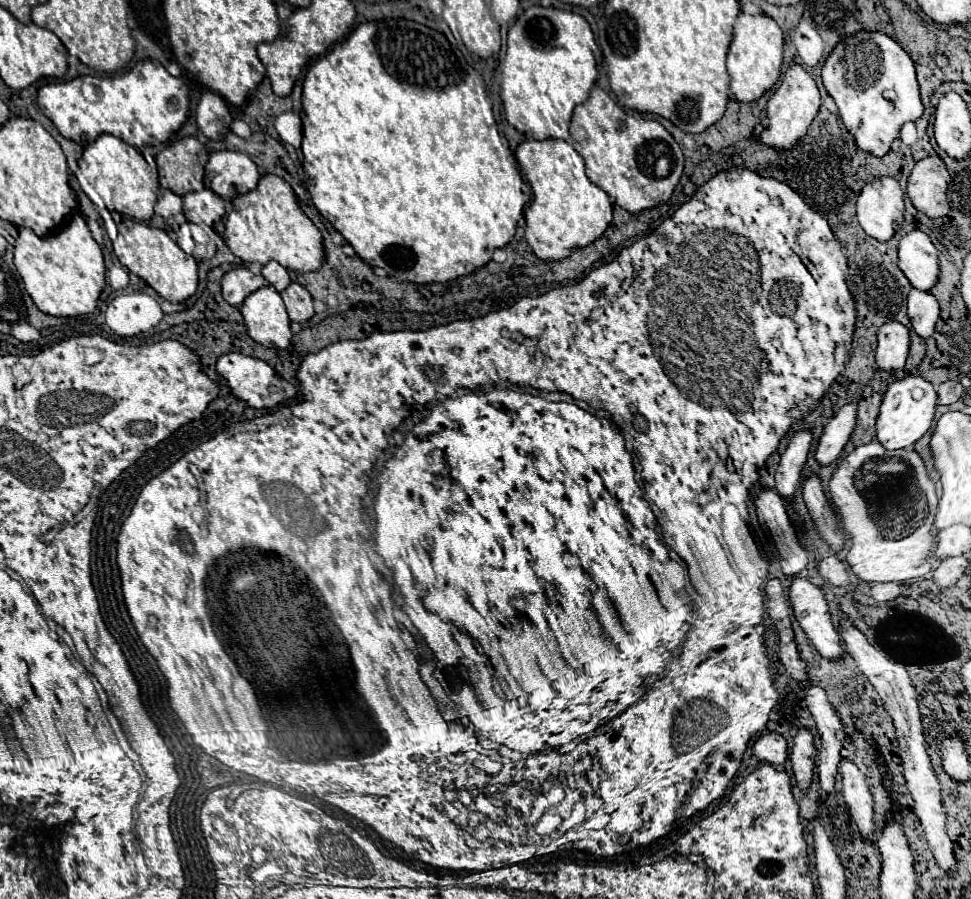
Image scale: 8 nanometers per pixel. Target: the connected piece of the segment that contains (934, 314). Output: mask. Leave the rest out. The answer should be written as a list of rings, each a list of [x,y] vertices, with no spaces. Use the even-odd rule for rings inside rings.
[[[911,290],[907,296],[907,316],[911,320],[913,330],[921,336],[927,338],[935,330],[935,322],[939,320],[939,304],[931,292],[921,292],[921,290]]]

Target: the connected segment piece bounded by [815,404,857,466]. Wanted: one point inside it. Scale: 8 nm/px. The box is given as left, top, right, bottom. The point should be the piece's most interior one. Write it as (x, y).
(836, 434)

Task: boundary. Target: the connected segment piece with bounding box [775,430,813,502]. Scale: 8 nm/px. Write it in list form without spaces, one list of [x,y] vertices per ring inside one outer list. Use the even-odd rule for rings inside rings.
[[[801,430],[797,432],[787,450],[783,452],[781,456],[781,462],[779,462],[779,468],[775,472],[775,490],[779,492],[779,496],[783,496],[787,502],[793,500],[793,494],[795,490],[799,488],[799,482],[801,482],[801,470],[803,470],[803,464],[807,460],[807,454],[809,454],[809,444],[811,444],[813,436],[807,432],[807,430]]]

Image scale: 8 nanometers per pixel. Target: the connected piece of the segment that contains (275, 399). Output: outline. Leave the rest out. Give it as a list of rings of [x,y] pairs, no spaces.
[[[235,352],[233,354],[223,354],[217,360],[217,374],[221,378],[225,378],[225,382],[229,386],[229,394],[233,398],[241,400],[249,408],[273,408],[273,406],[297,396],[297,386],[295,384],[275,376],[273,368],[267,362],[245,356],[245,354],[235,354]]]

